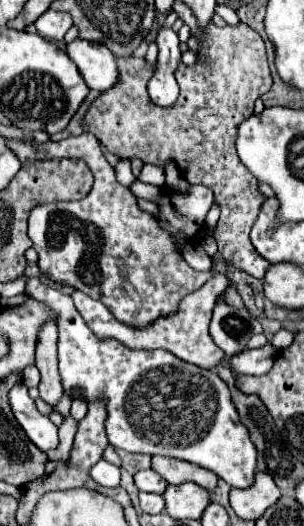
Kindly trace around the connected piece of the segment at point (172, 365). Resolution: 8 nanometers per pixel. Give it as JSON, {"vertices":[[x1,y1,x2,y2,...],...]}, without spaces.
{"vertices":[[30,277,28,279,28,285,26,285,26,291,30,297,38,299,38,301,44,301,48,303,56,313,58,313,58,359,60,359,60,375,62,375,62,385,64,389,74,389,74,387,80,387,82,393,84,393,84,399,90,403,90,401,98,401,102,399,106,403,106,437,108,437,108,443,116,449,124,449,128,453,146,453,146,455,166,455,166,457,178,457,178,459,184,459,184,461,190,461,190,463,196,463,200,467,206,467,210,471,214,471,218,477,222,477,228,485,236,487,236,489,248,489,252,483,254,483,254,475,256,475,256,447,252,445,250,437,248,437,248,431,246,427,240,423,238,419,238,413,230,401,230,391,226,387,226,383,216,375,216,371,206,371,206,369,200,369,196,365,190,365,190,363,182,363,182,359,178,359,176,355,172,355,170,351,164,351,164,349,154,349,154,351,132,351,128,347,124,347,122,343,114,341,114,339,106,339,106,341,98,341,94,337,94,333,86,327,84,319,80,317,80,313,76,311,74,303,72,303,72,297,66,295,66,293,60,293,58,289,54,289,52,285,46,285,42,283,38,277]]}

